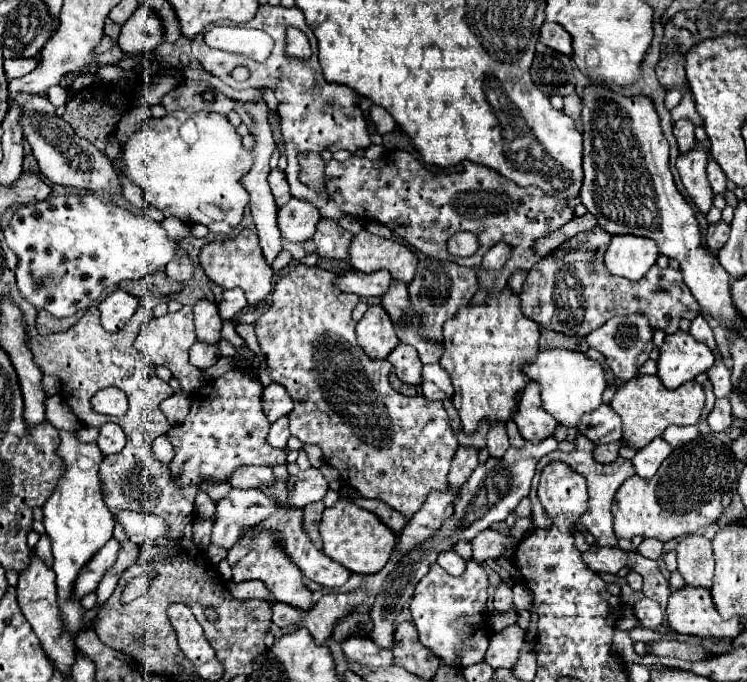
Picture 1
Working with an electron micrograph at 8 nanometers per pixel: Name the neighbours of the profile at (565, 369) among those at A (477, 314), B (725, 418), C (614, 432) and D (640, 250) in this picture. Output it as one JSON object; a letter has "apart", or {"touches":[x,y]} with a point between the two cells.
{"A":{"touches":[527,362]},"B":"apart","C":{"touches":[583,414]},"D":"apart"}

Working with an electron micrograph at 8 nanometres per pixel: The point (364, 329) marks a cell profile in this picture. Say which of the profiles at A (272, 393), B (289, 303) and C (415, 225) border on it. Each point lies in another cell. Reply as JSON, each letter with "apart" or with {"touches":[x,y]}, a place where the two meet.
{"A":"apart","B":{"touches":[362,348]},"C":"apart"}

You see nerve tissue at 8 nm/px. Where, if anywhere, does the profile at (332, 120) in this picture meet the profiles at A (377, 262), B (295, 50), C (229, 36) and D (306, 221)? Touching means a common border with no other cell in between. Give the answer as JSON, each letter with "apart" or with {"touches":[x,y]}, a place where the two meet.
{"A":"apart","B":{"touches":[284,43]},"C":{"touches":[246,57]},"D":{"touches":[305,201]}}

